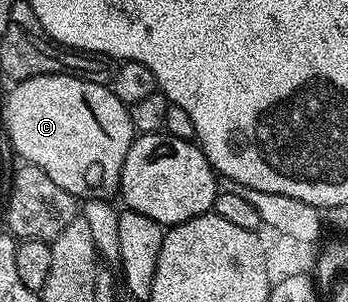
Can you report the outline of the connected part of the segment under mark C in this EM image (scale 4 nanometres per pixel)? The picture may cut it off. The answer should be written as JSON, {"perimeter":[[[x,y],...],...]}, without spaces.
{"perimeter":[[[38,74],[32,80],[35,81],[35,96],[23,96],[23,151],[18,157],[28,166],[41,168],[53,184],[65,188],[65,192],[77,200],[114,199],[125,156],[137,137],[130,109],[117,100],[110,86],[93,84],[83,78],[68,74]]]}

